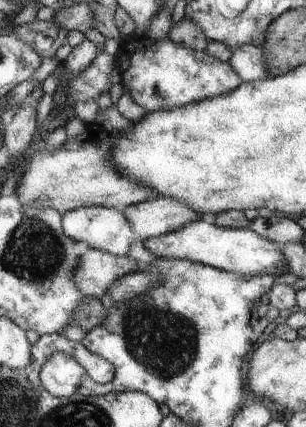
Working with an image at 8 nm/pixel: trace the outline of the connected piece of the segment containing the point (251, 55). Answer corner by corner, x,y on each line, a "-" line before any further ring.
251,44
232,51
229,65
240,77
241,83
266,80
270,76
265,52

